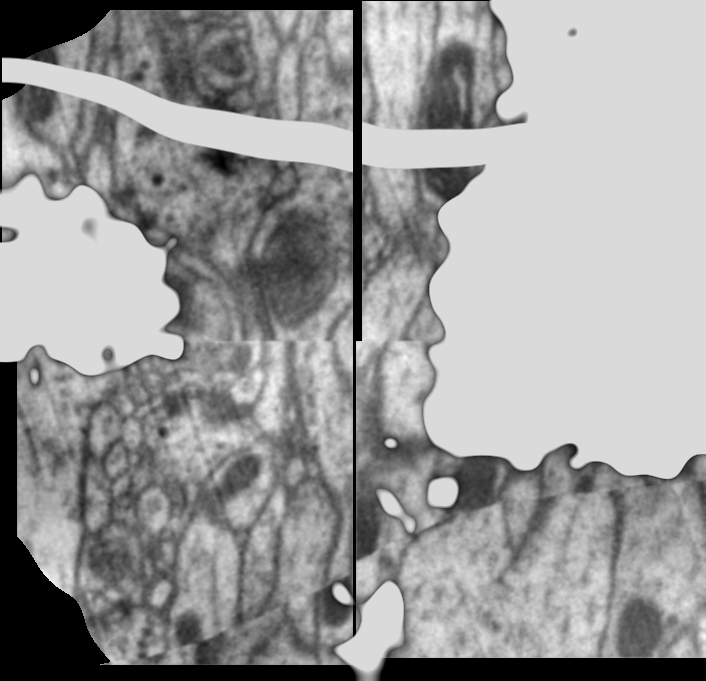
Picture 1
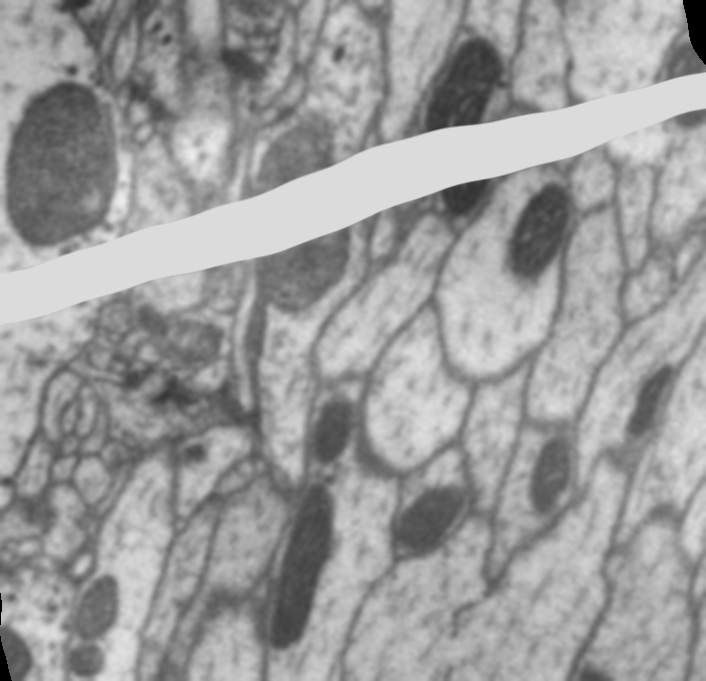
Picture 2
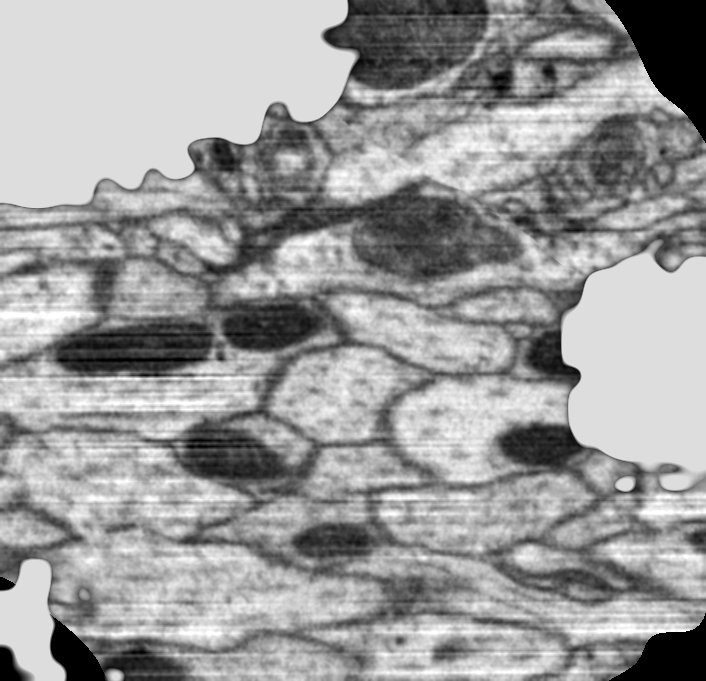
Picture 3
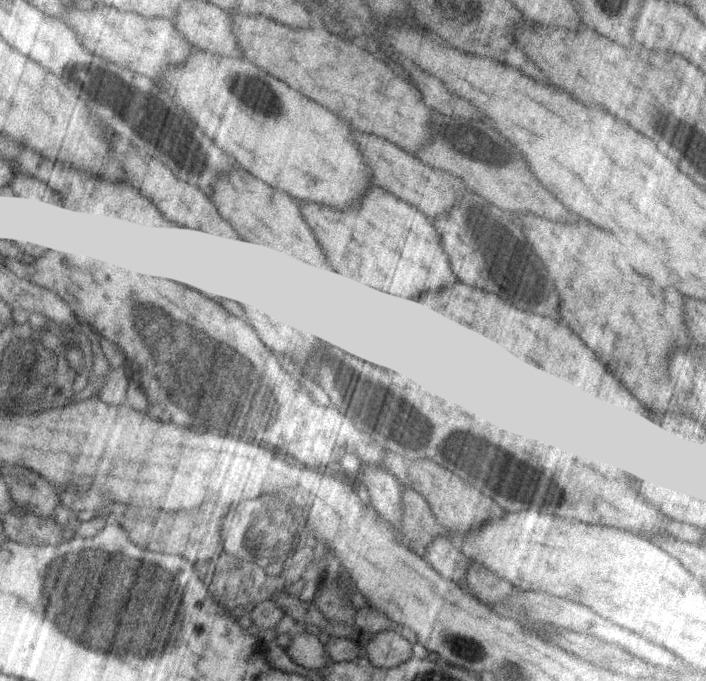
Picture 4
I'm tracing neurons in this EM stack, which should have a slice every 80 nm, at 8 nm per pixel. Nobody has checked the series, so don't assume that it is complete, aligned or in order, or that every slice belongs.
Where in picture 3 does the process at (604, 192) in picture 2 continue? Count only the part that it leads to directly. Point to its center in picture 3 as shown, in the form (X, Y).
(610, 469)

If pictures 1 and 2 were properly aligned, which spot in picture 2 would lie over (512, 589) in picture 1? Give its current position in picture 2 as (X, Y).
(471, 636)

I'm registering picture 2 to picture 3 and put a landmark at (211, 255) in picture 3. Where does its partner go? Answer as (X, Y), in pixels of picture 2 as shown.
(243, 447)

